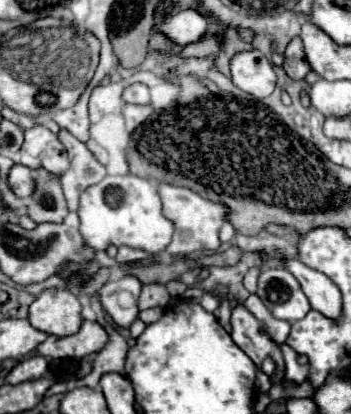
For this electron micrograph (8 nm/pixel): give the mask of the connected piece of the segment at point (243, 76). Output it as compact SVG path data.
M258 50L236 54L232 58L230 68L232 68L232 82L240 90L256 98L266 98L276 88L274 68L266 60L266 56Z

